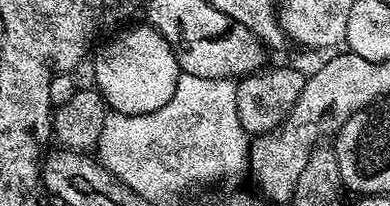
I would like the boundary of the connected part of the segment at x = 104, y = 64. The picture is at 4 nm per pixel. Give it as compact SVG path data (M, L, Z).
M141 24L122 31L114 37L97 55L95 53L95 89L104 99L105 105L113 112L122 115L146 115L162 108L173 96L181 70L173 50L152 26Z

